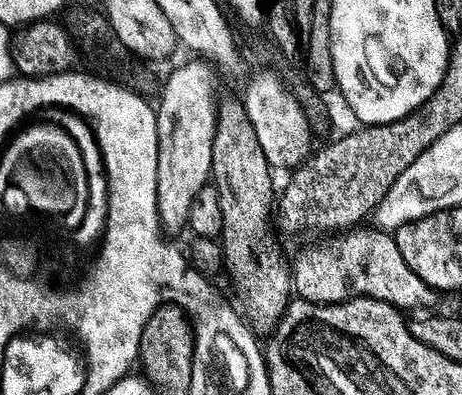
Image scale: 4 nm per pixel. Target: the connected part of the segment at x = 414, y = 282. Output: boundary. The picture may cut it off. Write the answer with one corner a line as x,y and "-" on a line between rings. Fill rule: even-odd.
350,229
325,237
325,242
304,250
294,262
294,294
299,301
312,302
315,306
337,306
352,298
373,298
395,306
401,312
424,310
438,298
437,291
431,290
402,260
398,244
391,233
379,229

